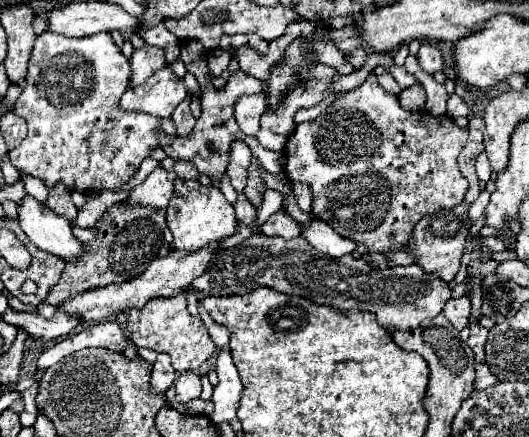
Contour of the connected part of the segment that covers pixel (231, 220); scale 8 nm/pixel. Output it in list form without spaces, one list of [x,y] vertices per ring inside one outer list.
[[[195,179],[175,181],[175,191],[167,205],[167,225],[173,233],[175,249],[183,251],[197,251],[207,243],[215,243],[237,233],[237,219],[233,205],[227,203],[227,199],[223,199],[223,193],[219,189],[205,187]]]

